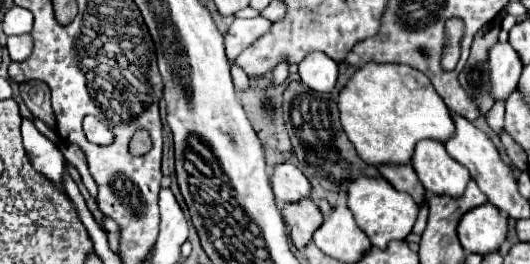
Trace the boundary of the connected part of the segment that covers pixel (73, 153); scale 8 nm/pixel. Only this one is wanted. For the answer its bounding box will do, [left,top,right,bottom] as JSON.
[61,144,97,198]

